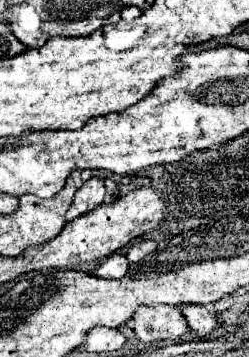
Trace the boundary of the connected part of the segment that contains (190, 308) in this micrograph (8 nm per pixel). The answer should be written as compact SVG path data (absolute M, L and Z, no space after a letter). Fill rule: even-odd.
M187 304L187 306L181 306L187 322L189 322L189 328L197 332L199 338L205 338L209 336L213 330L217 330L221 326L219 322L219 316L217 312L213 310L213 306L193 306L193 304Z

